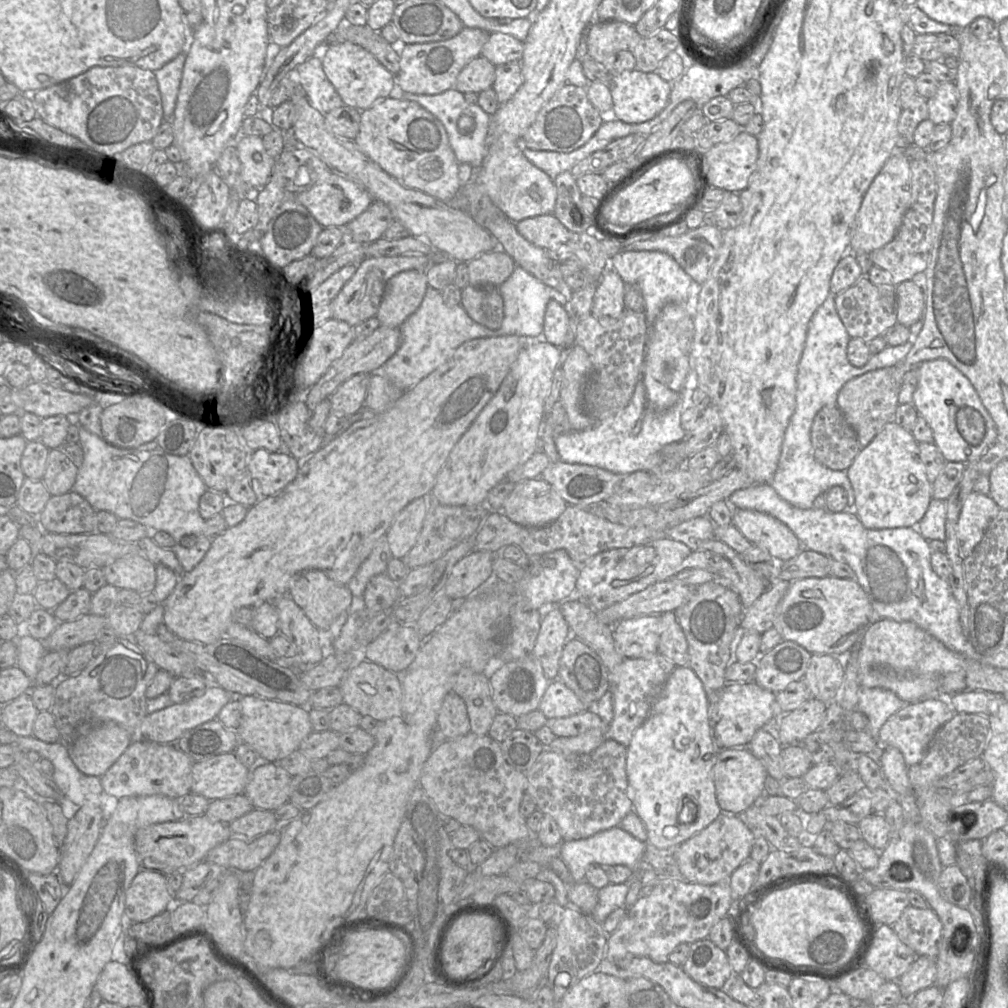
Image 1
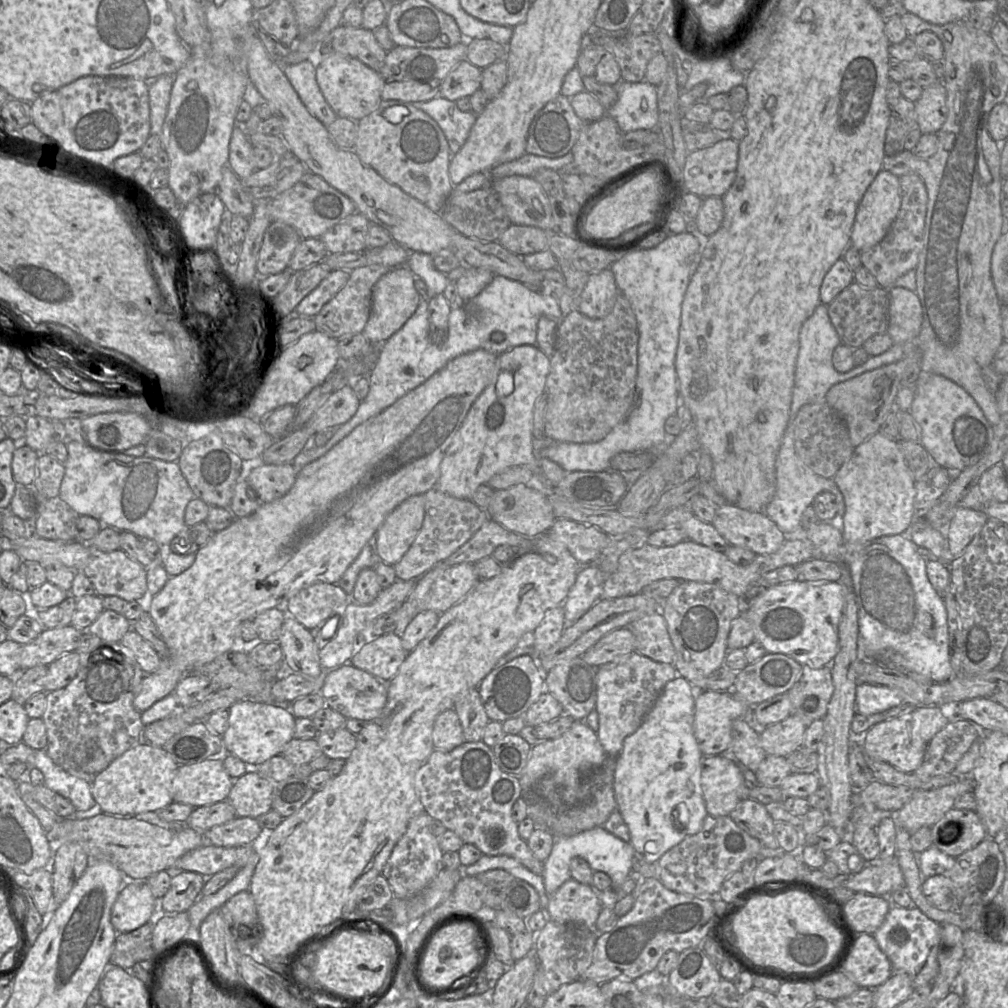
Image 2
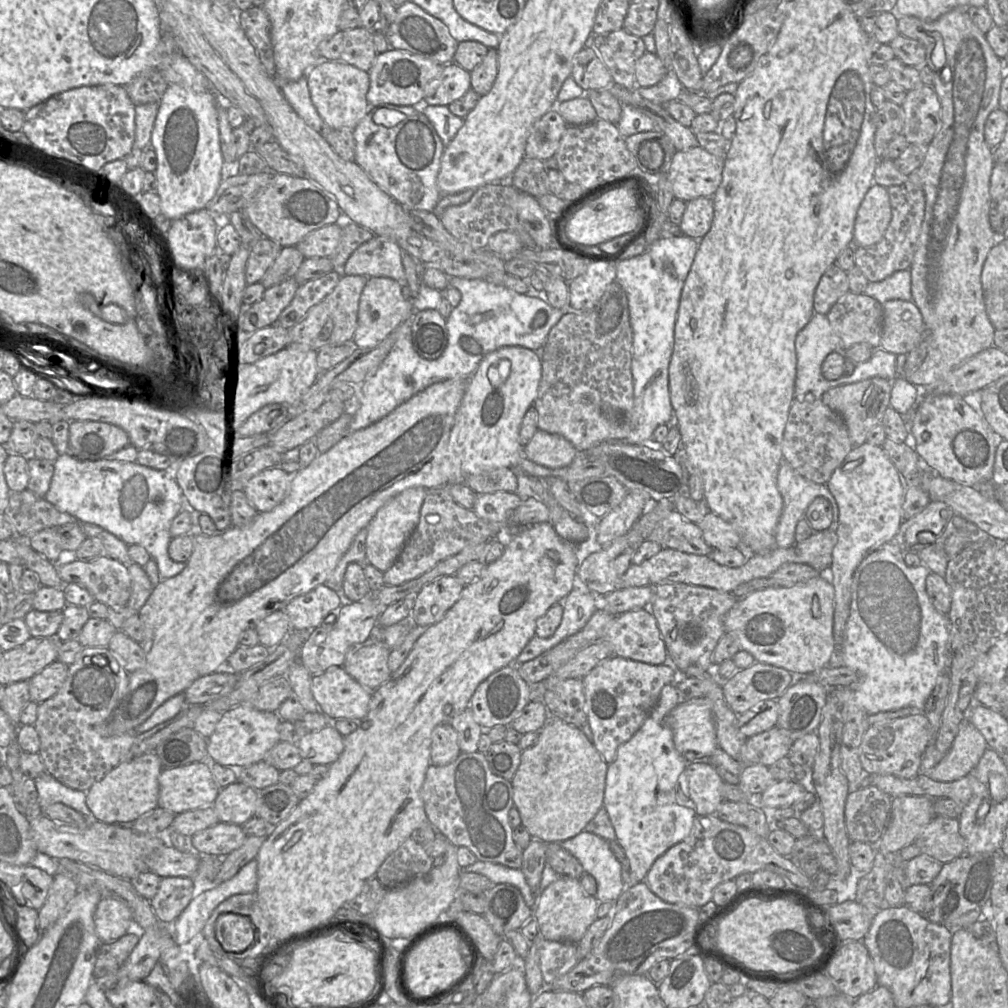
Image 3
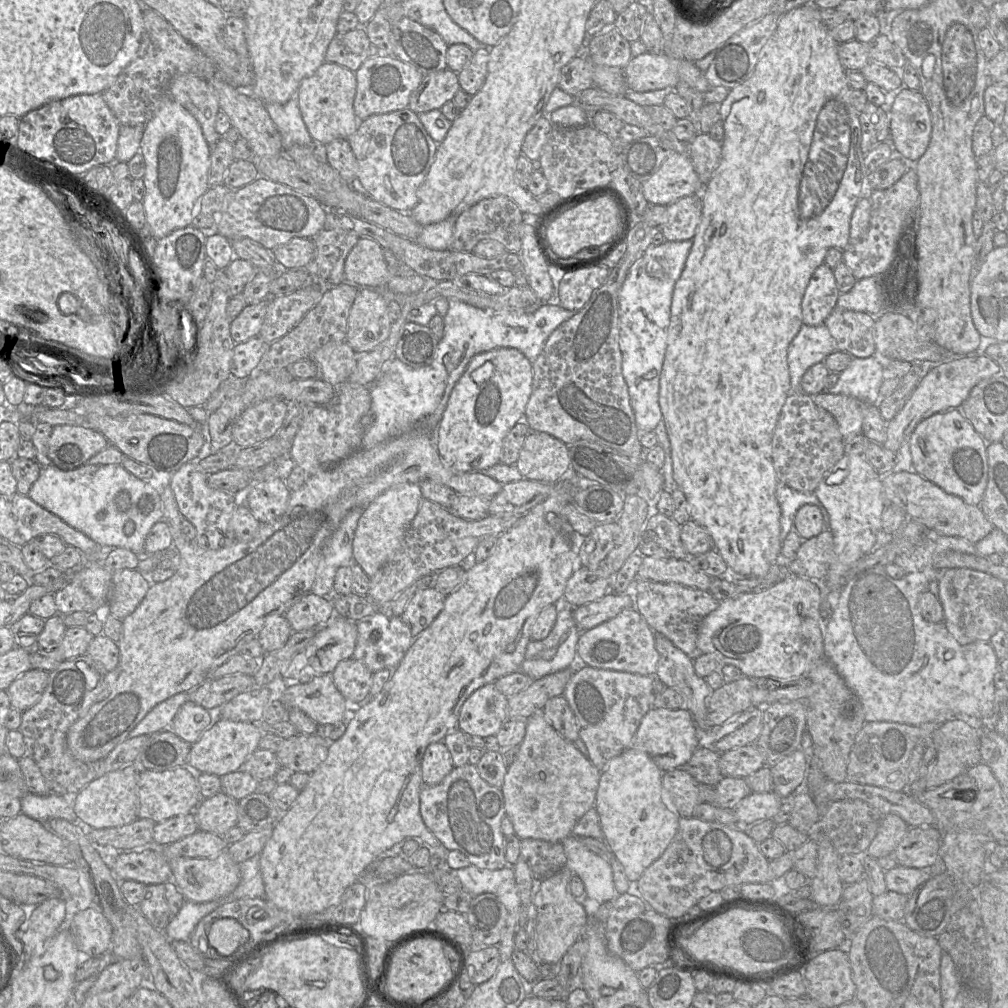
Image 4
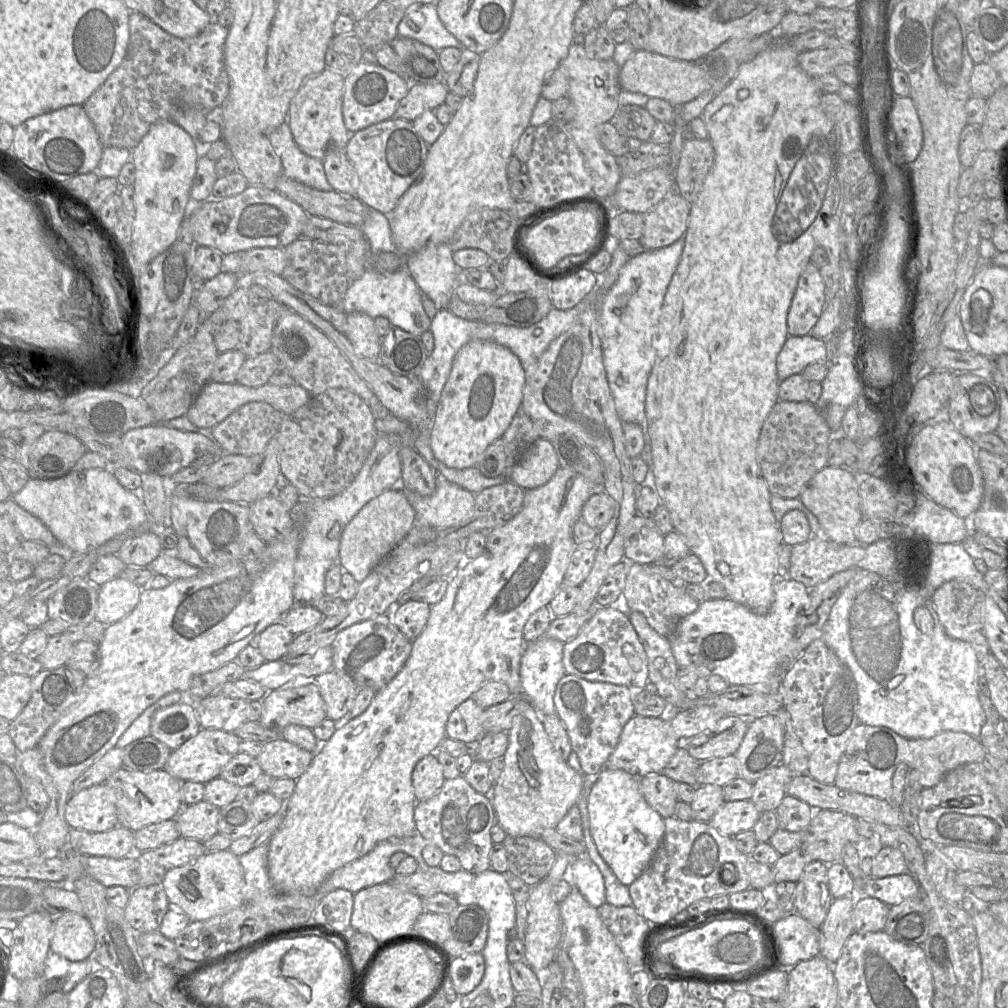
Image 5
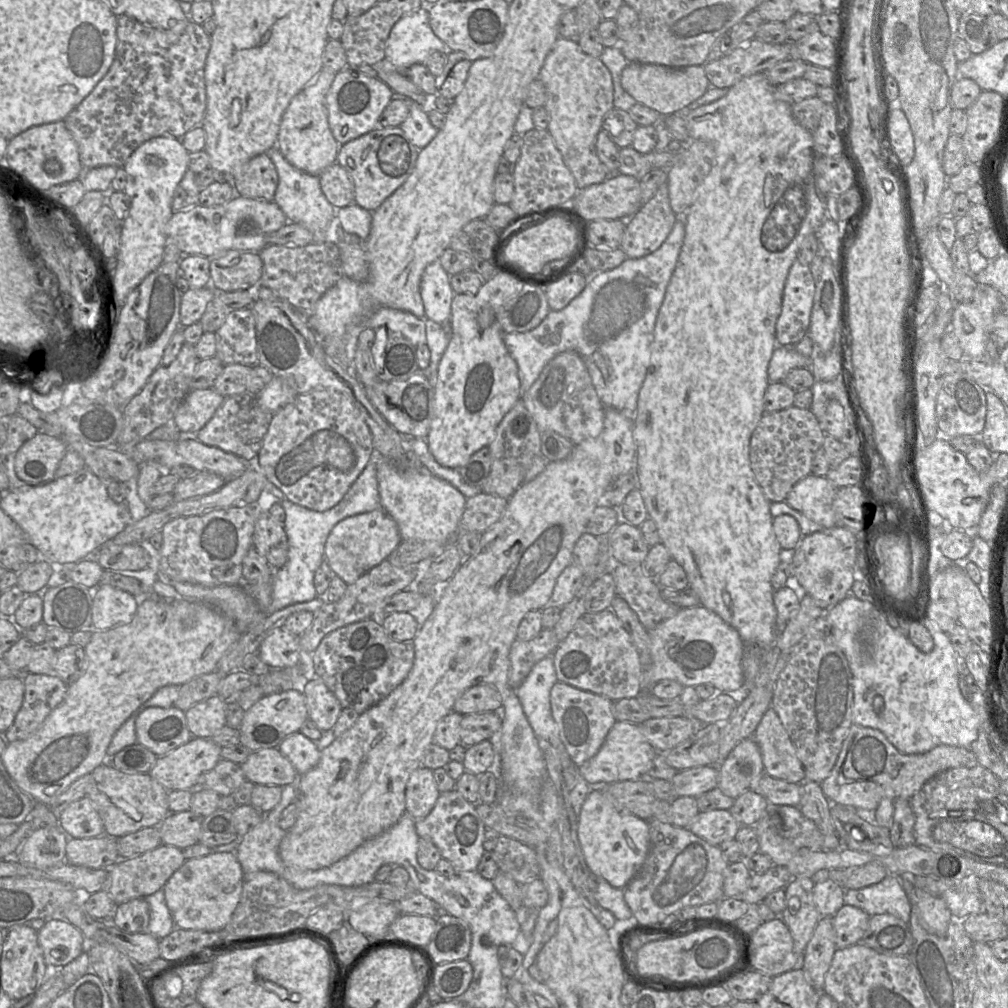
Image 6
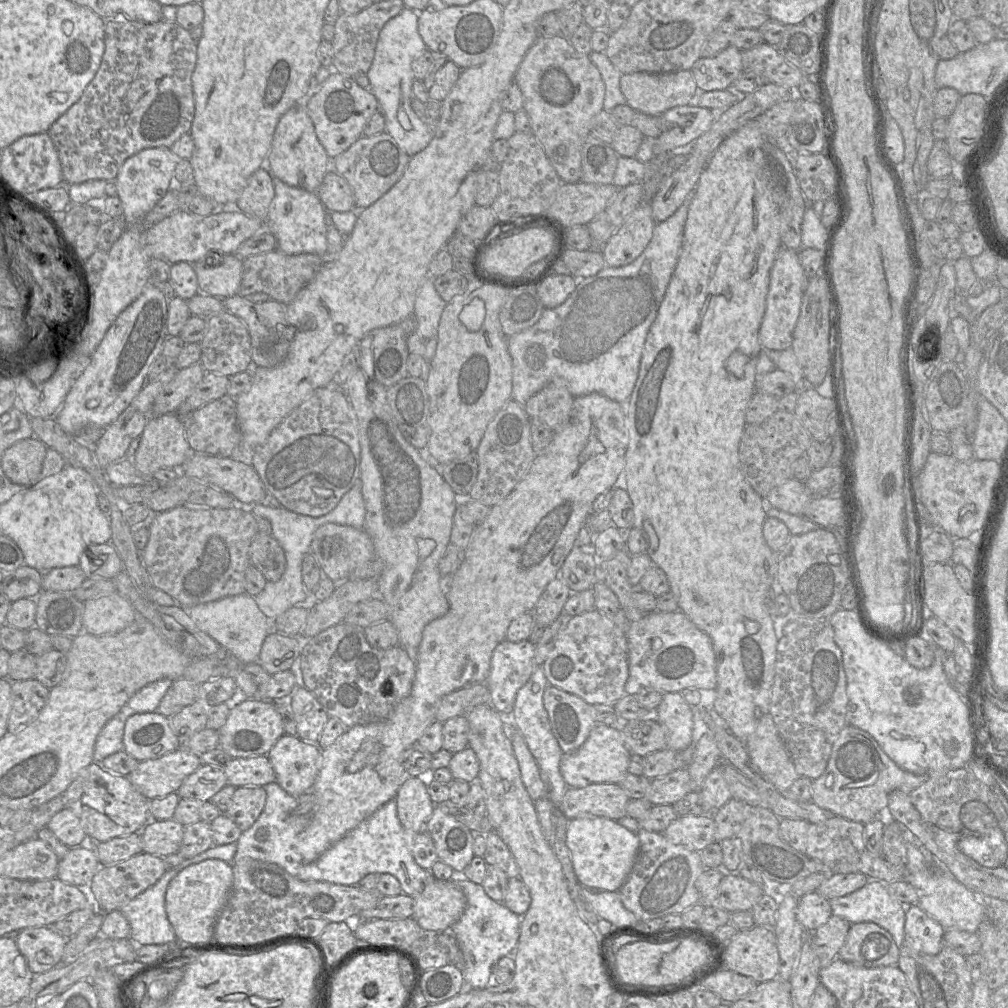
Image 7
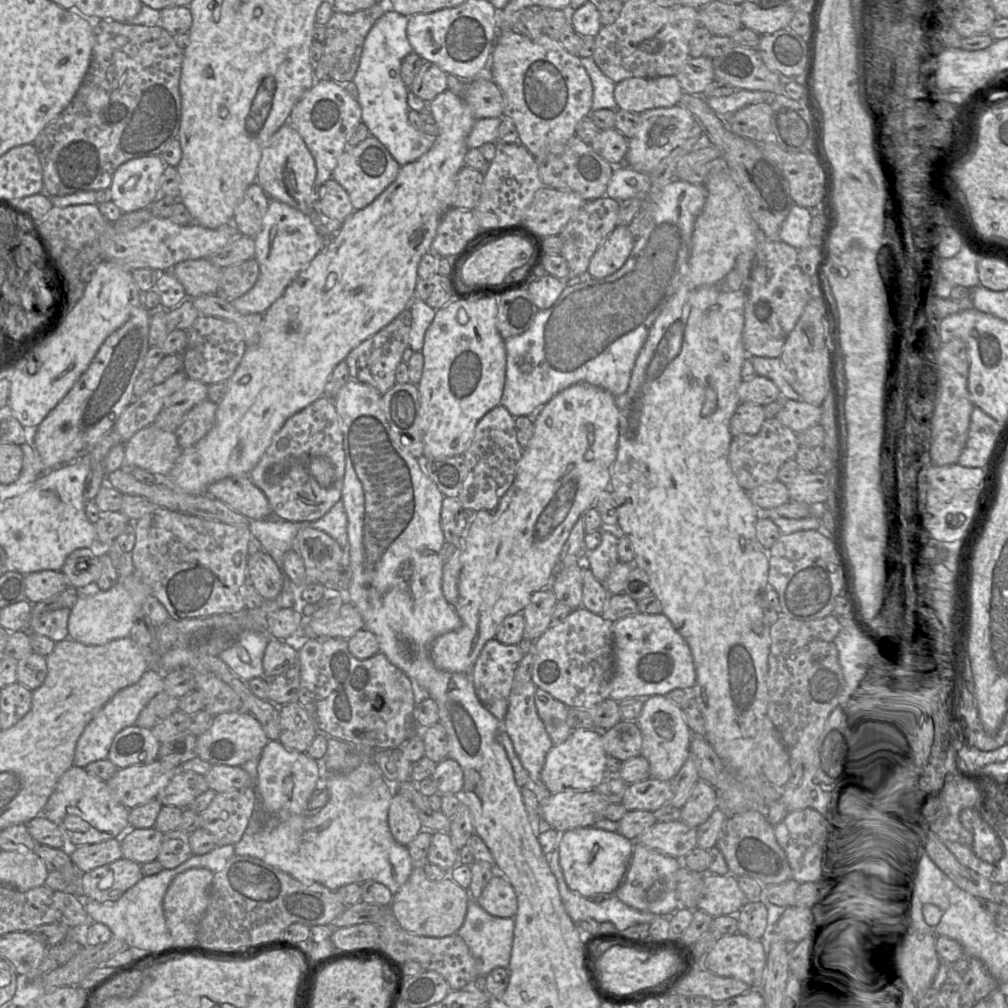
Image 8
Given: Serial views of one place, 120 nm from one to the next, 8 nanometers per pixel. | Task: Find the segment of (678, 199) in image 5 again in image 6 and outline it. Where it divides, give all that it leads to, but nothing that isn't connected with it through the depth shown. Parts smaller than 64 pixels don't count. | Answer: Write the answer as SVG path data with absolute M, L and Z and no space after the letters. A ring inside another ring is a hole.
M667 183L626 220L620 244L627 258L641 258L656 251L666 240L678 216L673 212Z

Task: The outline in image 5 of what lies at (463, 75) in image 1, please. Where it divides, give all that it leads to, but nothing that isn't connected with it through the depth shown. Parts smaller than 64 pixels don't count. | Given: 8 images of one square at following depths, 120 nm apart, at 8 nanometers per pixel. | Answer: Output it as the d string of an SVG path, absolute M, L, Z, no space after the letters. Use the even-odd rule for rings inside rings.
M444 82L411 84L406 96L399 102L394 117L412 122L423 112L432 111L445 103L448 93Z

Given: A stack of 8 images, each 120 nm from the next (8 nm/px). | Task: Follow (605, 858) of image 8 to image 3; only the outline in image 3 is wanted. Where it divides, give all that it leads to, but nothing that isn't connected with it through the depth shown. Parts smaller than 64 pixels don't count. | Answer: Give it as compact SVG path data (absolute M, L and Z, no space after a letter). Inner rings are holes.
M671 684L665 685L657 704L643 725L629 741L617 749L615 760L608 765L603 806L614 827L616 840L629 860L630 881L626 888L645 880L656 859L690 834L696 817L694 808L677 802L678 779L689 763L676 750L672 731L665 723L665 719L678 705L677 689Z

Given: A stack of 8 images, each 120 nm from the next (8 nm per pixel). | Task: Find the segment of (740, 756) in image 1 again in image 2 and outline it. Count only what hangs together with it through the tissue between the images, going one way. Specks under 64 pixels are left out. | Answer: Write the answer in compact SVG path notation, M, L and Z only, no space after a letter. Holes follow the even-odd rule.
M721 755L702 757L700 786L708 815L716 817L729 816L749 794L739 762Z

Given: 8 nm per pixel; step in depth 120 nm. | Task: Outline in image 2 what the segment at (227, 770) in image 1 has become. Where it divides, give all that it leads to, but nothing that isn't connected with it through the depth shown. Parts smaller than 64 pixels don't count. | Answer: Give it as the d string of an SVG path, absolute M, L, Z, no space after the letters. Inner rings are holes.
M222 756L180 765L172 780L172 799L193 808L211 805L226 800L233 783L224 768Z

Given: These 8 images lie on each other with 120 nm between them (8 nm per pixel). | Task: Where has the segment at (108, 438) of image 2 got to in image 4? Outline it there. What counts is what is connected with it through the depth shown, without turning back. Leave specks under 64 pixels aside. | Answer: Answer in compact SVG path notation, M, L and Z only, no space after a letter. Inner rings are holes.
M58 425L48 441L48 458L53 466L68 471L84 465L108 445L106 437L95 429Z

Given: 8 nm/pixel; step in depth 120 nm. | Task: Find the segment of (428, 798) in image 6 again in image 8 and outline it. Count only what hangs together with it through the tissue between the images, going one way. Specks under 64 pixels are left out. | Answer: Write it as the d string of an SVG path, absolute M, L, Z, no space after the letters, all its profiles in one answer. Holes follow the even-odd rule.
M395 793L392 798L388 825L395 841L403 846L408 846L423 830L416 807L400 793Z

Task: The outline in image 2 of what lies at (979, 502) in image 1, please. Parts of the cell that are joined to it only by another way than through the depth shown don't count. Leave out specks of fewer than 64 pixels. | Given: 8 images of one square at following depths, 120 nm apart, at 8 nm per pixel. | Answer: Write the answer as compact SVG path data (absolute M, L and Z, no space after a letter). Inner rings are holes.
M957 507L943 536L948 541L949 552L958 558L973 538L981 531L989 517L983 510Z

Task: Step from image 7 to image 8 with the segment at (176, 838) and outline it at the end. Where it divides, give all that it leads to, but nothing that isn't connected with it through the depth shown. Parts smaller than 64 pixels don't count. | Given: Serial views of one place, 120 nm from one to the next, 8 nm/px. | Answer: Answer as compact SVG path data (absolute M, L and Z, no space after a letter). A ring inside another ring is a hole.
M154 827L148 829L129 828L118 839L121 845L122 857L139 864L156 860L163 835Z

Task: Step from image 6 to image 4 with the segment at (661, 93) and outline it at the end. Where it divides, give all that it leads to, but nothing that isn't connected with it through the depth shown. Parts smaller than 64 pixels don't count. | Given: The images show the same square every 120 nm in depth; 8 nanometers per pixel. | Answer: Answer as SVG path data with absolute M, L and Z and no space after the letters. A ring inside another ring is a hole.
M644 54L632 57L623 69L628 90L635 92L648 92L663 88L674 88L679 82L684 82L701 93L706 92L710 85L704 76L704 72L699 70L693 61L668 57L665 54Z

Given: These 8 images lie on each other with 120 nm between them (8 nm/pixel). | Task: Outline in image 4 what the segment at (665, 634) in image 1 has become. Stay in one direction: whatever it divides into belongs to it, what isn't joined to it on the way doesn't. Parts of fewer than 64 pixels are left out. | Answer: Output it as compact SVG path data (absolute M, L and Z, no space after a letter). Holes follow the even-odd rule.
M634 607L582 632L577 643L577 654L587 666L640 675L656 675L659 661L659 653L655 647L655 631Z

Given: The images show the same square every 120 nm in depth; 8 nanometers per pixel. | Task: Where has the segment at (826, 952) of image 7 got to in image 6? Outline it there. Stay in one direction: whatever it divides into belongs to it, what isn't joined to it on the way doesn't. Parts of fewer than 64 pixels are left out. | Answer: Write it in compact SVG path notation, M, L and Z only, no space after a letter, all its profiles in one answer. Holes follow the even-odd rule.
M843 905L832 916L837 949L857 944L867 930L869 918L860 908Z

